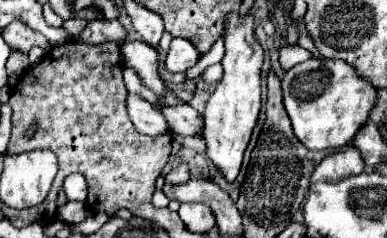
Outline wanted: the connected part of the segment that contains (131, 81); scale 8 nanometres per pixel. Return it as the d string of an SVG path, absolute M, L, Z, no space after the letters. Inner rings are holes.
M125 68L125 70L123 70L123 78L125 78L125 86L127 86L127 90L137 92L137 94L143 96L145 100L149 100L151 104L157 104L157 102L159 102L159 98L157 98L155 94L151 94L151 92L139 82L139 78L135 76L135 72L133 72L131 68Z

